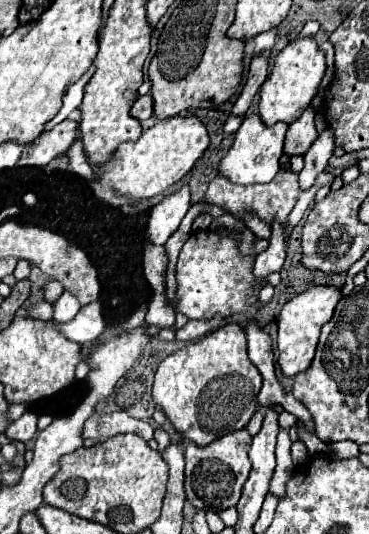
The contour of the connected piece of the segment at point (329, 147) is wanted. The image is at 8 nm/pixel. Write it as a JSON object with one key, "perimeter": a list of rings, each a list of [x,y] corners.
{"perimeter":[[[324,114],[324,130],[314,140],[310,152],[304,154],[304,168],[300,172],[300,188],[308,190],[314,184],[314,178],[326,170],[328,160],[334,156],[334,132],[330,130],[330,118]]]}

